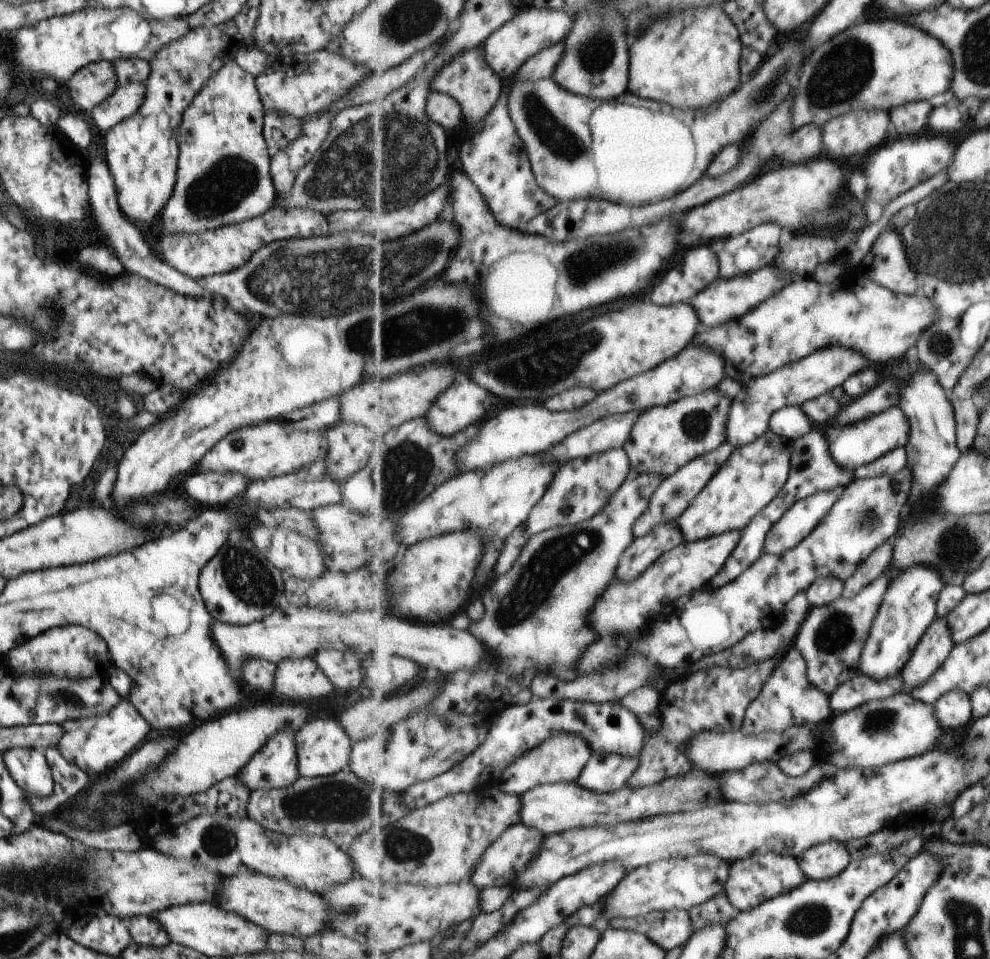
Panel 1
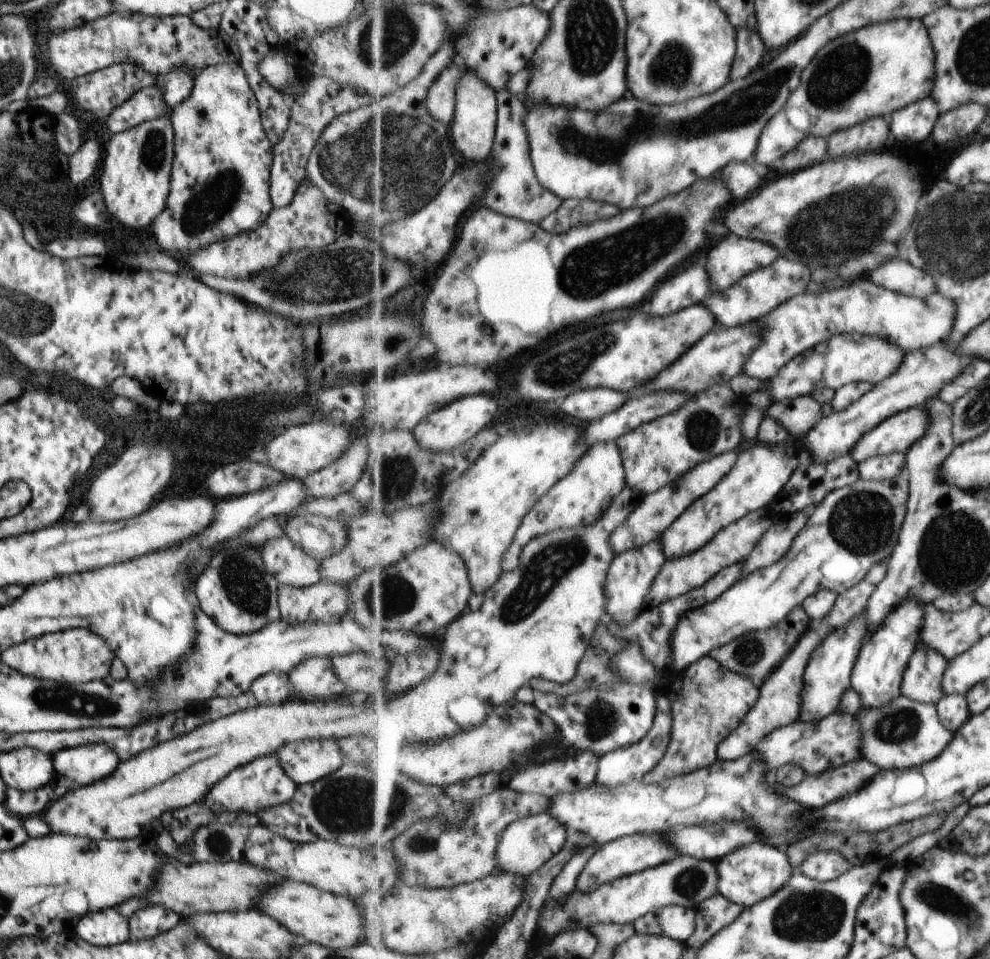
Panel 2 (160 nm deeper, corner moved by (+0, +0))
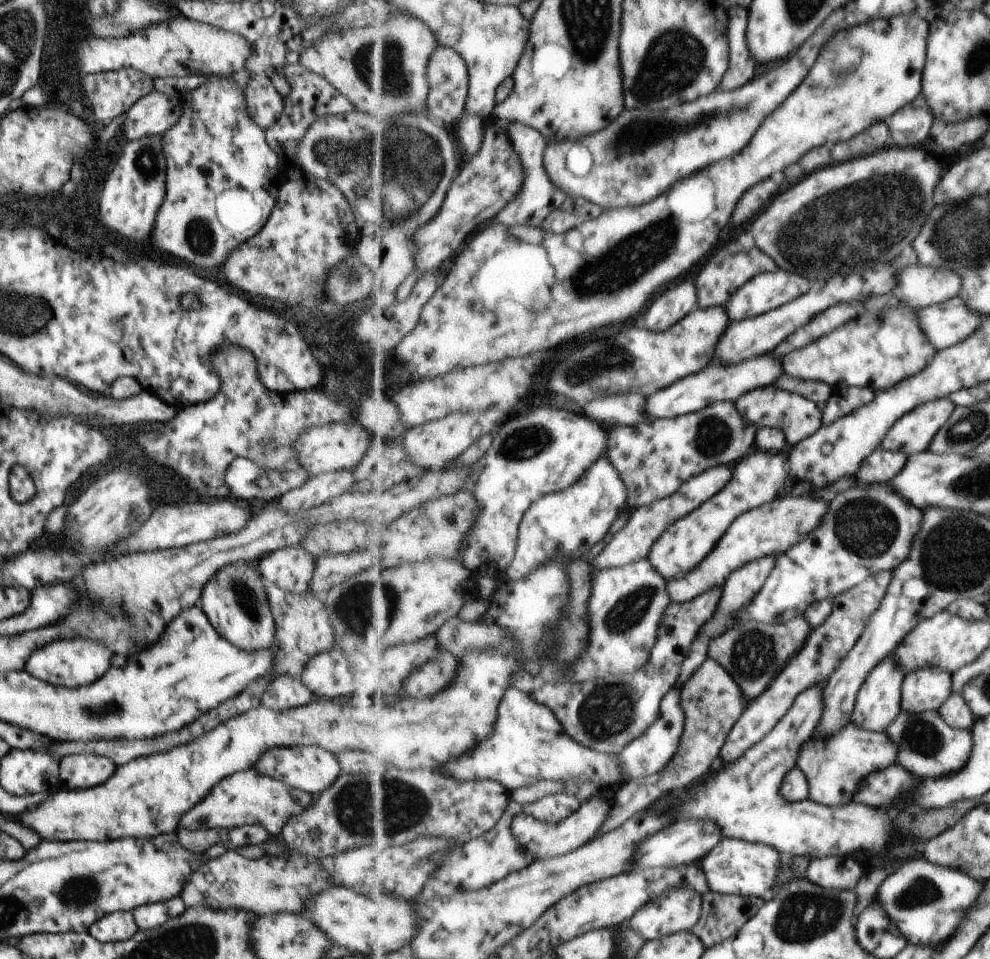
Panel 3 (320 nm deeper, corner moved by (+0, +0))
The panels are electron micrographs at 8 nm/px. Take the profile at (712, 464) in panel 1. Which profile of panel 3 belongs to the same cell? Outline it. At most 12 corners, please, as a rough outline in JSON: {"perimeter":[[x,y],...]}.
{"perimeter":[[719,465],[675,494],[631,510],[593,561],[608,569],[647,559],[675,521],[729,484]]}

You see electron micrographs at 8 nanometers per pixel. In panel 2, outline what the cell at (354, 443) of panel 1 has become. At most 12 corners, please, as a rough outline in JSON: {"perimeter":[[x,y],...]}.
{"perimeter":[[353,436],[343,455],[301,480],[309,499],[349,493],[366,456]]}

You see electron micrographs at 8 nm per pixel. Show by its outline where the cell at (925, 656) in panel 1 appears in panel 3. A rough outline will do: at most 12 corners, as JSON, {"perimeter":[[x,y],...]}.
{"perimeter":[[949,671],[907,673],[902,712],[939,711],[953,693]]}

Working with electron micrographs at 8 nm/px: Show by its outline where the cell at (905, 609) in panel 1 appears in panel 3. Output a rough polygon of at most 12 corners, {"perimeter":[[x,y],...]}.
{"perimeter":[[895,655],[859,691],[855,726],[883,732],[902,713],[906,674]]}

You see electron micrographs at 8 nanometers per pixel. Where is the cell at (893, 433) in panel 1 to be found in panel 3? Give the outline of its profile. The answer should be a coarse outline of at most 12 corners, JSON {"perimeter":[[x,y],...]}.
{"perimeter":[[951,397],[926,402],[897,421],[884,449],[926,451],[953,416]]}

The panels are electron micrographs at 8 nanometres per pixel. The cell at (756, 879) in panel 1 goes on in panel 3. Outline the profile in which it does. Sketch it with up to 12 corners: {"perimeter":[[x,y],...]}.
{"perimeter":[[724,837],[701,860],[715,893],[773,900],[780,851]]}

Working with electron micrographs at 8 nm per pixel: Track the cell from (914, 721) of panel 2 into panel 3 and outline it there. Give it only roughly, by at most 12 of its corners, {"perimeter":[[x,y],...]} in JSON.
{"perimeter":[[940,711],[902,712],[885,732],[921,779],[958,773],[972,729]]}

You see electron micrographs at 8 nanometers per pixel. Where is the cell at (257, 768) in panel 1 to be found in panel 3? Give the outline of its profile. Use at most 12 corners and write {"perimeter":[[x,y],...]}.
{"perimeter":[[267,774],[217,782],[185,830],[262,826],[277,838],[313,800]]}

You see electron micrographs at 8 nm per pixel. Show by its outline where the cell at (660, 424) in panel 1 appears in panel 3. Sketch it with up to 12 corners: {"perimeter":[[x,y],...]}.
{"perimeter":[[731,401],[609,430],[630,511],[737,464],[758,428]]}

